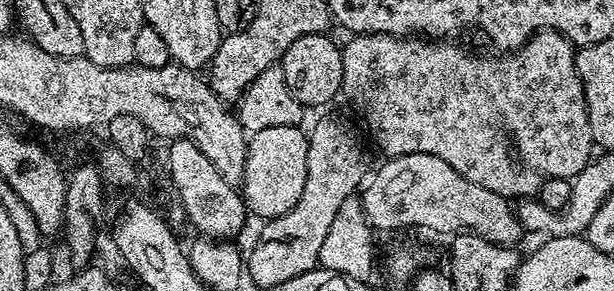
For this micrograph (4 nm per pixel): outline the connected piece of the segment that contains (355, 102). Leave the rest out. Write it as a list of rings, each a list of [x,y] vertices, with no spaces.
[[[539,30],[538,33],[533,34],[531,38],[523,45],[519,50],[513,52],[503,53],[501,56],[495,56],[490,54],[469,54],[462,46],[454,46],[453,41],[450,40],[427,40],[422,36],[399,36],[396,34],[356,34],[349,39],[350,43],[345,43],[342,46],[342,63],[344,64],[344,72],[342,73],[342,88],[341,93],[346,94],[346,98],[350,101],[350,106],[356,113],[362,117],[362,122],[366,125],[366,130],[370,133],[370,138],[383,150],[383,155],[386,158],[399,158],[400,156],[408,156],[409,154],[427,154],[428,156],[440,156],[440,160],[444,160],[444,164],[452,164],[452,168],[456,168],[456,172],[460,172],[460,176],[464,176],[468,180],[472,180],[472,184],[480,184],[480,188],[488,188],[492,192],[502,194],[508,200],[521,200],[529,199],[531,196],[537,195],[541,191],[542,187],[547,182],[553,180],[553,178],[564,178],[567,180],[573,180],[579,172],[586,165],[592,161],[592,155],[596,150],[596,143],[592,136],[592,128],[588,124],[588,108],[586,107],[586,97],[584,96],[584,88],[582,87],[582,81],[578,75],[578,69],[576,68],[576,60],[574,59],[576,53],[576,47],[574,43],[569,42],[563,34],[559,34],[557,30]]]

